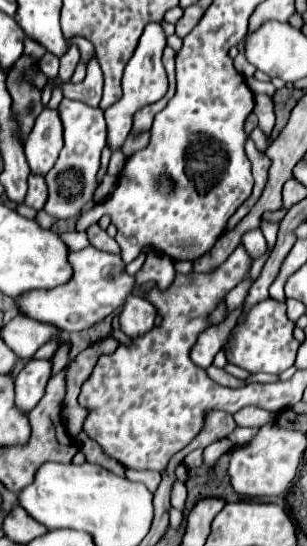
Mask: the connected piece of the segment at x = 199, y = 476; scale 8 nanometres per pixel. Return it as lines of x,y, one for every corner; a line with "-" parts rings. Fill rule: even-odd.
230,452
225,453
215,464
213,469
207,471
207,467
199,469
189,469
189,481
187,481
187,507
183,510
185,518
191,513
191,509
197,505
197,501
207,499
207,497
217,497
225,501
239,501
243,499
231,489
229,475
227,473
229,466

